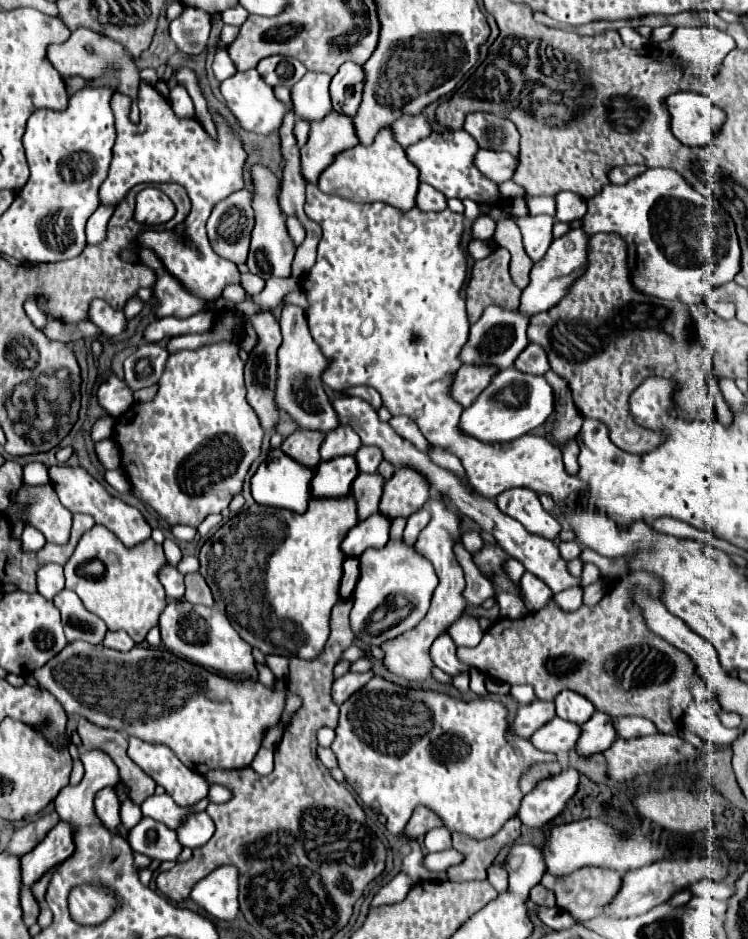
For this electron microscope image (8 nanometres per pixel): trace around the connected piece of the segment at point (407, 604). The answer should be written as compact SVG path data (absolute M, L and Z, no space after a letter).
M401 539L389 541L381 549L367 549L361 553L359 571L349 615L357 647L379 647L383 641L413 629L427 615L431 595L437 587L437 575L433 565Z

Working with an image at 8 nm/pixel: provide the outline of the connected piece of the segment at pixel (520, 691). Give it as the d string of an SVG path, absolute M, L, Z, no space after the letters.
M511 685L509 695L511 695L519 705L531 703L531 701L535 699L535 693L533 693L533 687L531 687L531 685Z

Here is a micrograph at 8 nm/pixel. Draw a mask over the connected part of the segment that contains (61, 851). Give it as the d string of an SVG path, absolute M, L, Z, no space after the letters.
M59 823L53 827L47 837L29 853L21 857L21 883L23 887L31 887L37 883L47 871L59 867L65 859L71 857L75 845L71 837L71 827L67 823Z

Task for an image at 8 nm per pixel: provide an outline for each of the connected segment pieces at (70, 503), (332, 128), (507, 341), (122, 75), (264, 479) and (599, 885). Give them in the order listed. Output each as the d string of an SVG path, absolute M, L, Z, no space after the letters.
M53 465L53 467L49 467L49 479L51 479L51 483L53 483L53 489L55 489L57 495L59 495L59 501L61 501L71 513L87 513L87 515L91 515L91 517L95 519L95 523L105 525L105 527L107 527L109 531L113 531L127 547L139 545L141 541L145 541L145 539L151 537L151 527L149 527L149 523L143 519L143 515L141 515L135 507L131 507L131 505L127 505L127 503L123 503L123 501L111 497L111 495L105 491L105 487L103 487L101 483L97 483L85 469L81 469L81 467L67 467L67 465Z
M331 111L325 119L311 123L309 141L301 149L301 175L305 183L317 183L317 177L333 163L333 157L353 145L357 145L357 137L351 117Z
M487 307L481 319L471 325L469 339L459 353L459 361L463 365L477 365L477 367L497 367L509 369L517 355L527 347L527 328L530 317L523 315L518 309L505 310L501 307Z
M77 27L75 31L71 31L71 37L63 43L63 45L49 45L47 49L49 61L51 65L59 71L59 75L71 77L77 75L81 79L85 79L87 83L97 83L107 75L115 75L115 91L121 95L127 95L131 99L137 97L137 85L139 85L139 69L135 67L133 59L129 57L129 53L115 41L111 41L105 35L93 33L87 27Z
M271 451L265 463L257 469L257 473L251 479L251 493L253 499L259 505L289 509L293 513L305 513L309 503L309 481L313 477L313 471L295 463L291 457L287 457L283 451Z
M581 867L569 873L569 877L553 877L551 873L543 875L543 887L555 893L557 907L571 913L577 921L587 921L601 915L601 907L613 899L619 885L621 885L621 875L613 869L601 869L601 867Z

